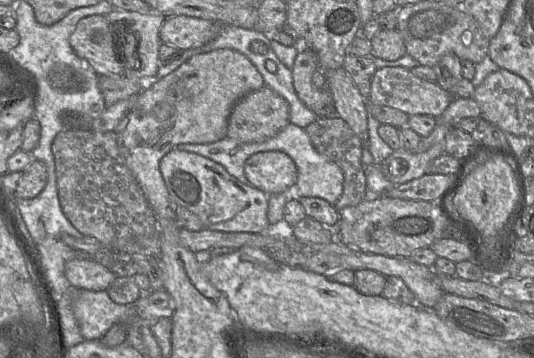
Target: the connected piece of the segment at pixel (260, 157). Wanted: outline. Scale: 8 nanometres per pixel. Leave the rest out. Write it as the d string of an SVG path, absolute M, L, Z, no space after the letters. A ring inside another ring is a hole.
M265 151L251 155L244 164L250 184L267 195L284 193L294 187L298 169L292 158L281 151Z

